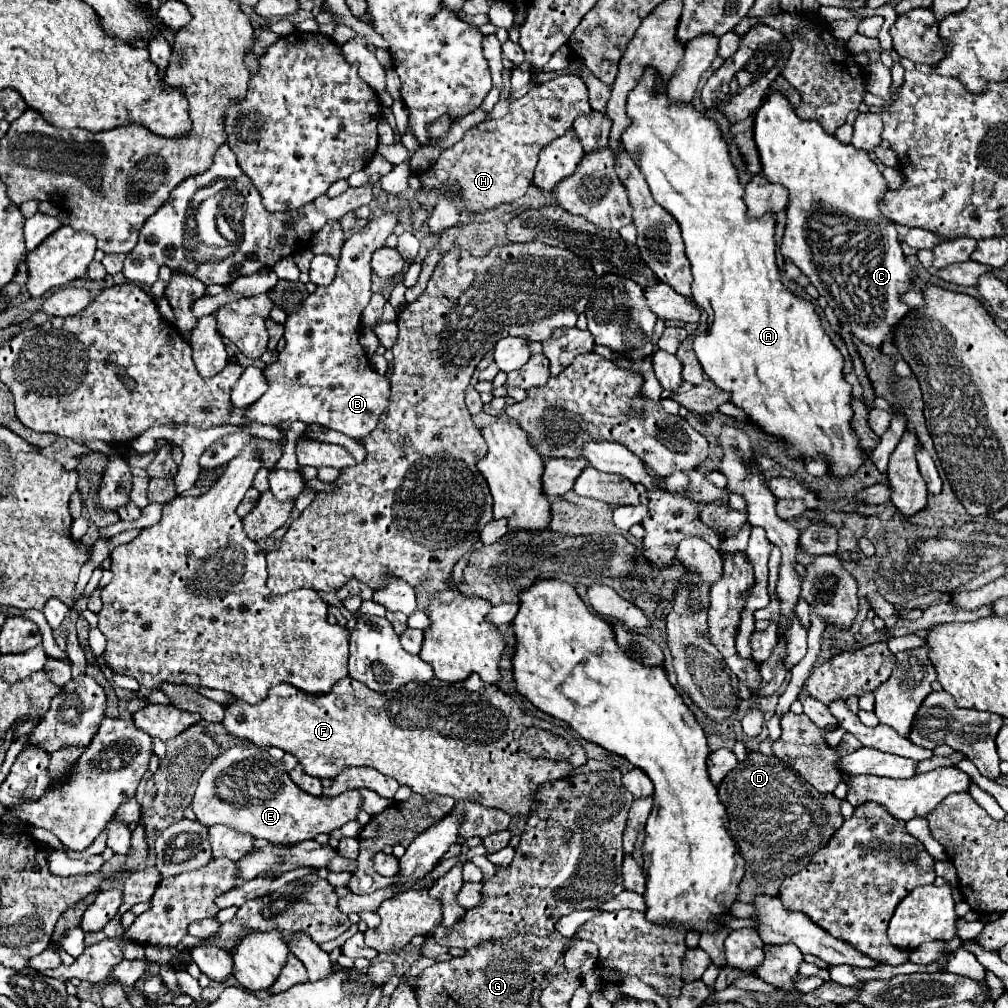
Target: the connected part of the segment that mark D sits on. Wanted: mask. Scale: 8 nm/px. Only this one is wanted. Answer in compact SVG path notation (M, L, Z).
M746 748L746 754L746 762L738 762L718 786L720 802L728 812L730 834L746 860L740 902L752 902L756 894L776 896L784 878L804 868L844 822L840 800L834 794L820 794L776 756L764 756L750 748Z

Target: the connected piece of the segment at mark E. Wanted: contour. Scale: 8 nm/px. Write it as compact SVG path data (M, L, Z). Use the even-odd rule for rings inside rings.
M234 746L220 754L200 776L192 810L204 826L224 824L254 838L264 838L274 844L312 840L316 834L330 834L356 818L362 806L358 790L348 790L340 796L312 796L298 788L282 764L274 760L266 748Z

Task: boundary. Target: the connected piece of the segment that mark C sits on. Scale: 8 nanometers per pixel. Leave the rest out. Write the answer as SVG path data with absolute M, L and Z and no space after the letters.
M782 92L768 94L756 110L754 140L762 172L768 182L780 182L790 192L786 206L786 232L780 248L784 258L794 262L802 274L810 278L820 296L824 296L834 308L842 326L846 326L862 342L882 346L884 340L892 336L892 326L896 326L910 310L900 302L900 294L910 288L914 268L910 268L904 260L896 224L884 218L878 210L878 200L886 192L886 180L876 162L870 160L864 150L856 150L852 144L842 144L836 136L826 134L818 122L798 118L794 106L786 100L786 96L782 96Z

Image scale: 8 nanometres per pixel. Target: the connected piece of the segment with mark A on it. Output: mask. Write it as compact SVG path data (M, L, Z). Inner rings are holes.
M652 68L644 70L640 82L628 94L626 114L630 126L622 134L622 144L644 174L654 200L680 224L694 274L692 300L708 312L708 334L702 340L694 338L694 352L706 376L718 388L732 392L730 402L744 408L754 424L782 436L792 446L790 456L810 460L824 454L834 476L854 474L862 464L862 450L850 428L852 386L842 374L842 354L824 332L814 304L792 294L782 284L774 242L776 216L768 212L760 218L748 218L748 208L742 200L744 186L738 180L738 170L720 124L702 110L696 110L692 102L672 102L664 80Z

